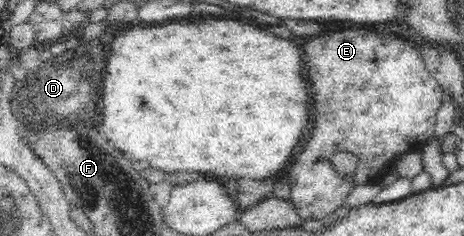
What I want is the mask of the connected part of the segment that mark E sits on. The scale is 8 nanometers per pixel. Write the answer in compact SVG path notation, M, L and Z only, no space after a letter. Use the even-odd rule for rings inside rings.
M346 29L326 31L311 37L301 47L309 78L310 141L306 149L293 161L288 179L290 180L290 202L302 218L322 219L342 207L355 185L370 184L380 179L381 169L390 161L406 152L420 150L427 139L434 136L436 113L442 105L446 89L430 75L421 52L408 40L393 34L374 33L368 29ZM340 151L358 157L355 173L346 179L340 177L330 162L330 157Z

